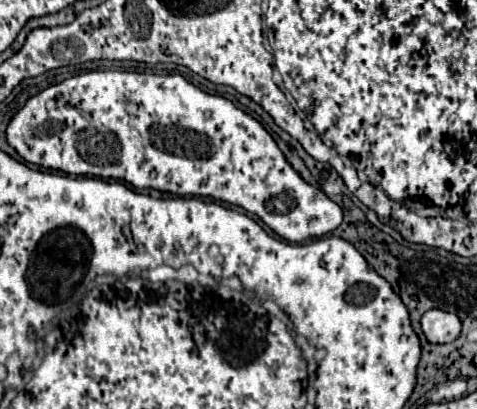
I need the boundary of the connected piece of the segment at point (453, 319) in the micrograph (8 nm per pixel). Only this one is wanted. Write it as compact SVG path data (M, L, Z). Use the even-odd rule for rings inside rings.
M429 309L421 317L421 329L429 343L451 343L461 333L461 321L453 313L441 309Z

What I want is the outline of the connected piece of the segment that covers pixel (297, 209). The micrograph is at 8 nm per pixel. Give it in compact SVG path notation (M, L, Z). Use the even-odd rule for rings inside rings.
M89 71L75 75L31 97L11 119L7 141L27 163L45 169L57 169L69 175L119 179L135 189L159 189L181 197L213 197L217 201L239 205L291 243L323 237L343 221L341 207L321 189L315 189L301 179L261 123L237 109L229 99L199 91L181 75L127 71Z

